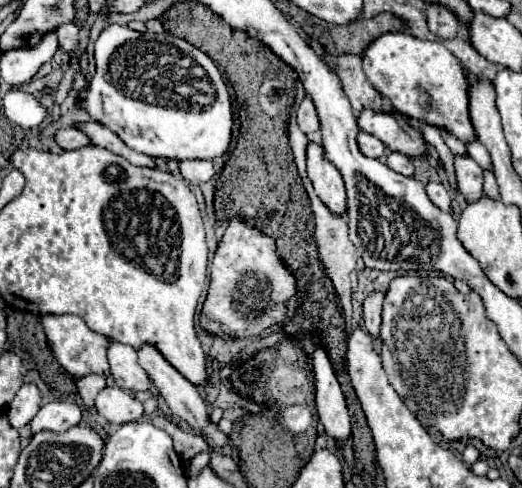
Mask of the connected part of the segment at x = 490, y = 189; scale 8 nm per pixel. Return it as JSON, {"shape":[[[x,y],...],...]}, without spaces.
{"shape":[[[484,171],[484,191],[486,195],[490,195],[492,199],[500,199],[498,195],[498,185],[496,185],[496,179],[494,179],[494,173],[492,171]]]}

